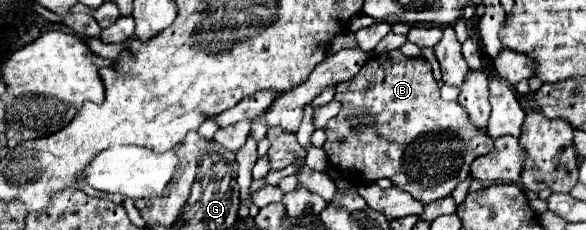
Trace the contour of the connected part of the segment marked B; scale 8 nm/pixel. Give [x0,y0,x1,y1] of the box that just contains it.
[323,51,493,205]

